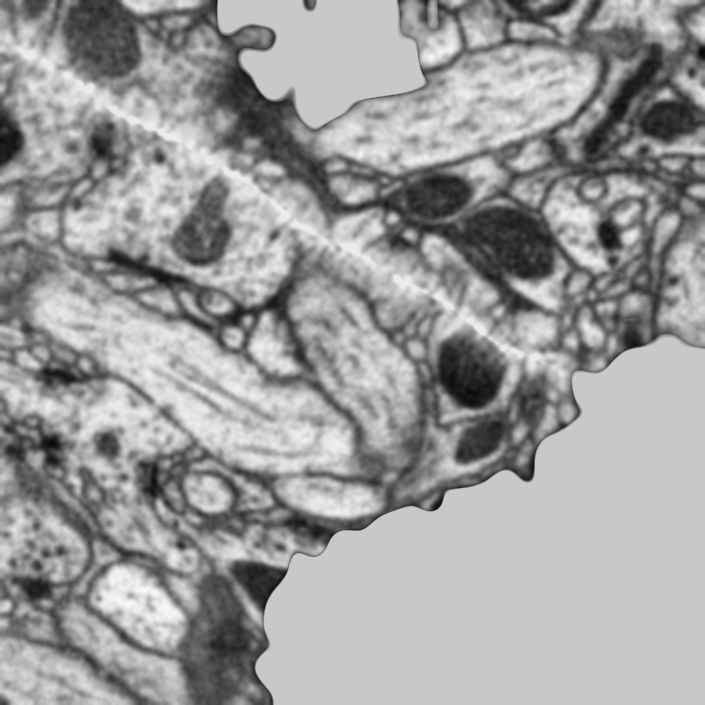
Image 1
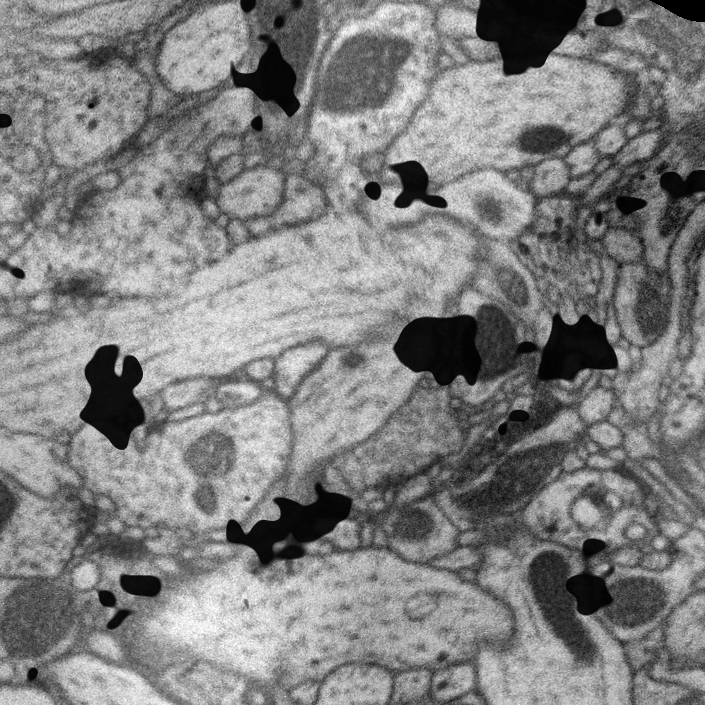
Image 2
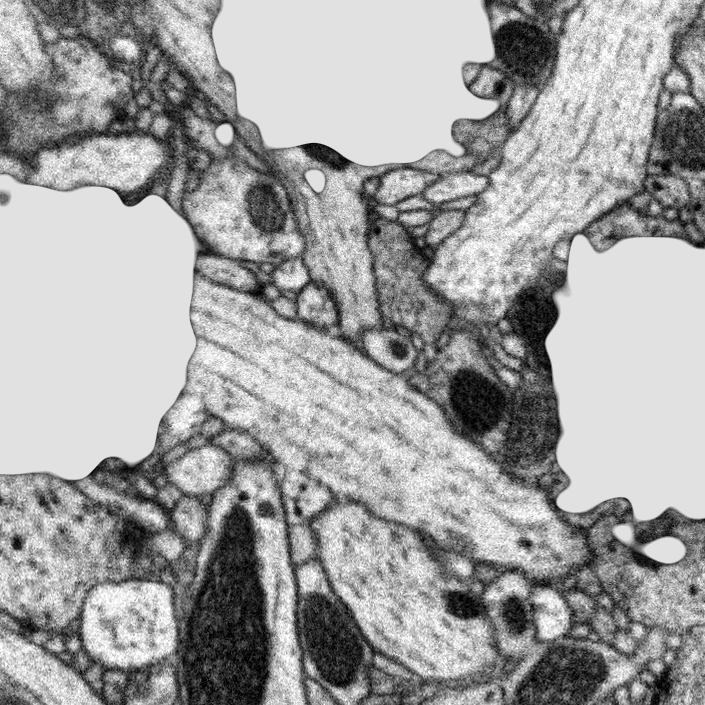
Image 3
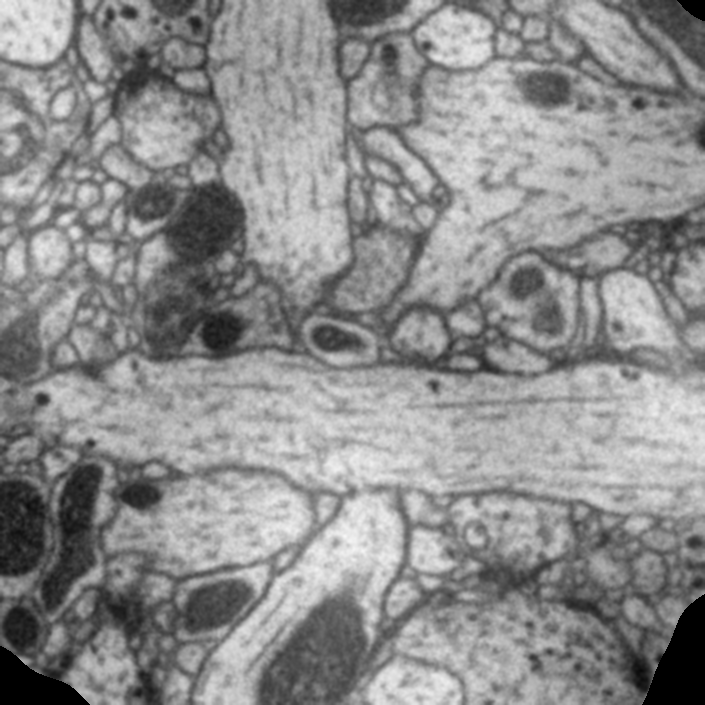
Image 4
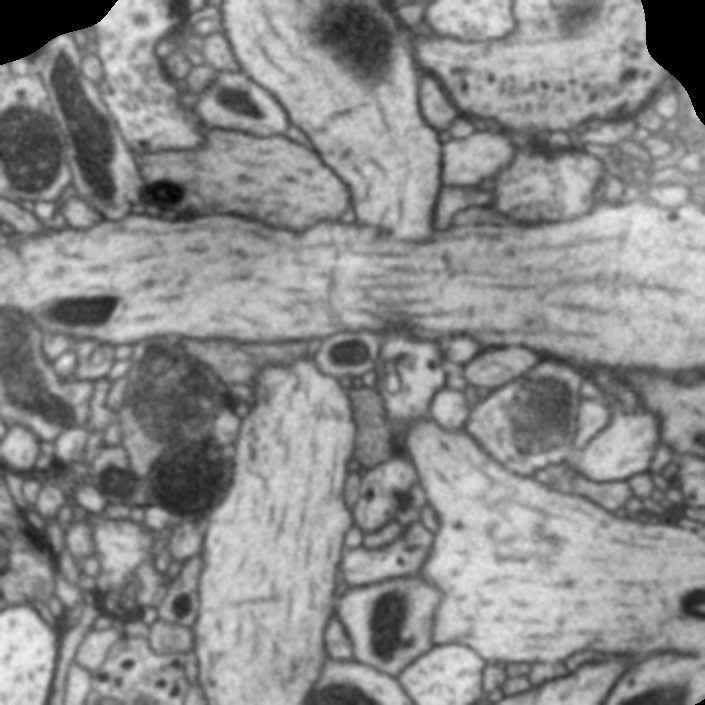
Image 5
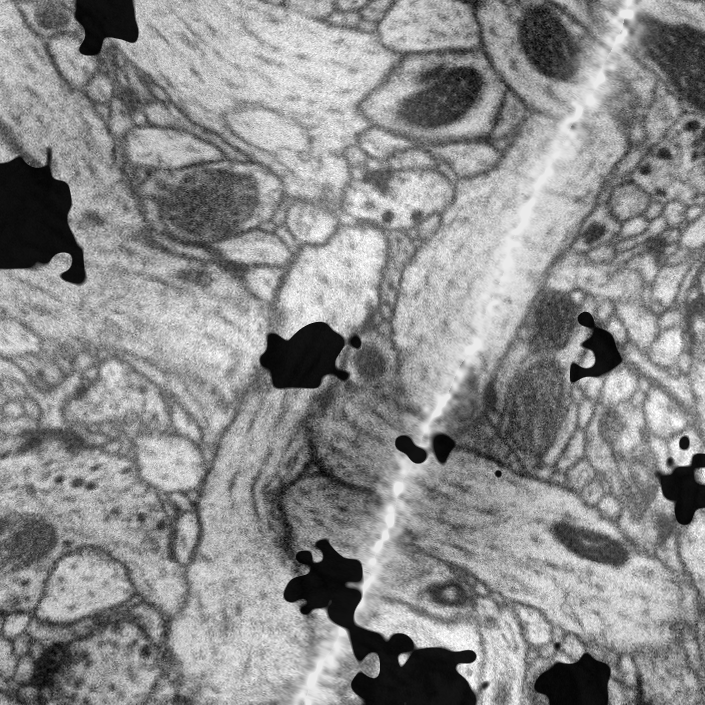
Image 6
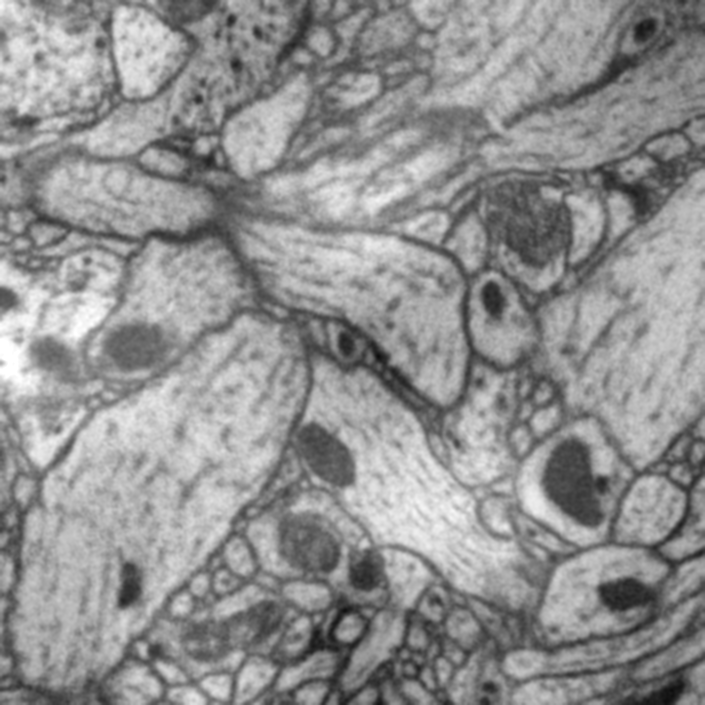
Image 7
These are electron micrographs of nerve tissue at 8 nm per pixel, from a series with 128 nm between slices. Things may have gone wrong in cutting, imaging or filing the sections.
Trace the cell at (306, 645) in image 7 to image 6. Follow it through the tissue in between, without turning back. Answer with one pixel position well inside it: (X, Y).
(618, 387)

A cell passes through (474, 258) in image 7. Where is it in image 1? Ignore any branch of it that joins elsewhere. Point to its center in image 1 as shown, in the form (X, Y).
(163, 300)

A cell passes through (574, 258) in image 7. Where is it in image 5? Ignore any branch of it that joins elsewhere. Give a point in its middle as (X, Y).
(626, 447)

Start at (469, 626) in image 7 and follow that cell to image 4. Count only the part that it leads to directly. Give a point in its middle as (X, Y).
(176, 53)

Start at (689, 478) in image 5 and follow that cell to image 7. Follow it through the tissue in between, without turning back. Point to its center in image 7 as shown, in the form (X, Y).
(670, 146)

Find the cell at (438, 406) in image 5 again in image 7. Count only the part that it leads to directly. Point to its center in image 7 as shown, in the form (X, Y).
(494, 318)

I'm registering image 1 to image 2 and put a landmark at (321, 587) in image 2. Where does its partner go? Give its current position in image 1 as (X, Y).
(359, 141)

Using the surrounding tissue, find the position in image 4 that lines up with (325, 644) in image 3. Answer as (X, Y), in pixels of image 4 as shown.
(221, 607)

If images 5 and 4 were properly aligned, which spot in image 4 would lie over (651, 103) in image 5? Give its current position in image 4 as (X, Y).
(620, 620)

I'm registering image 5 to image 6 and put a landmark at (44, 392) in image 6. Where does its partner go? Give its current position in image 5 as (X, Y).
(638, 159)

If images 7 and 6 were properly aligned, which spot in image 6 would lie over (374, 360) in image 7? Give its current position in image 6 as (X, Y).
(374, 330)

